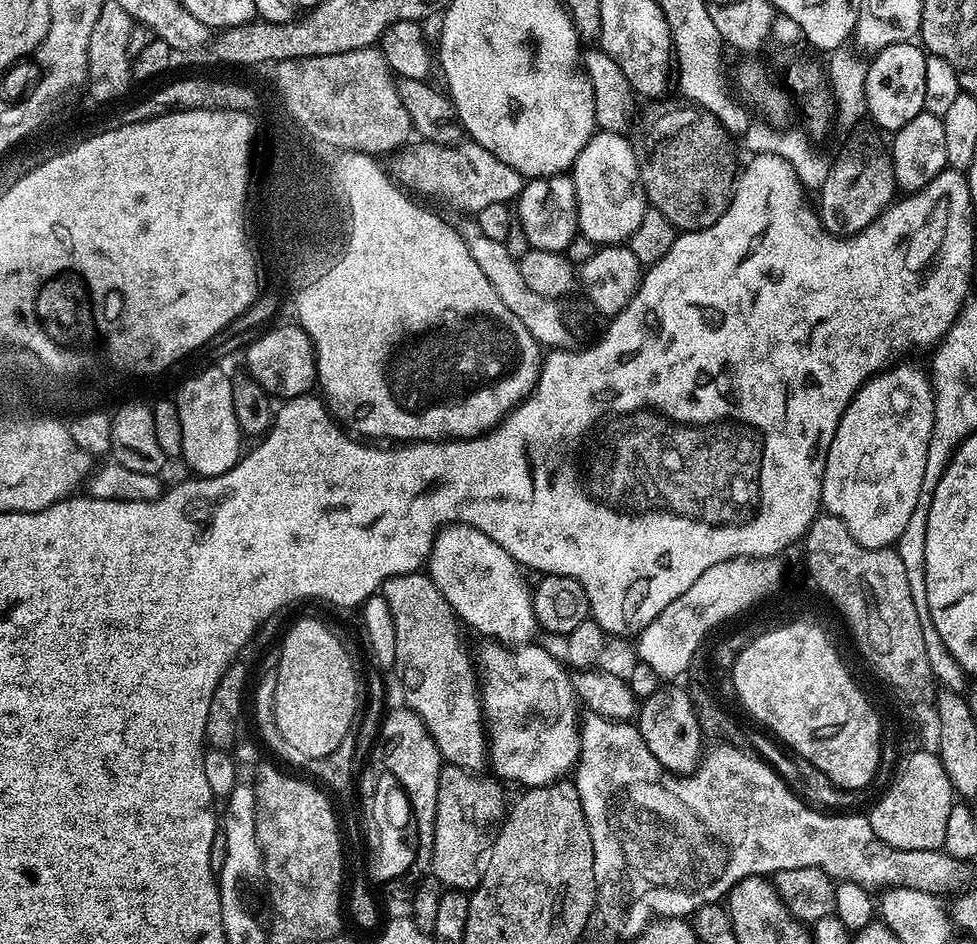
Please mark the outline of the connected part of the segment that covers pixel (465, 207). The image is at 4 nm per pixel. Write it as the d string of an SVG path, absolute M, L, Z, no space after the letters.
M412 142L399 149L395 153L394 159L396 161L393 162L392 168L390 167L390 172L399 187L415 194L417 197L429 196L430 199L437 200L440 204L449 204L456 212L474 214L478 210L483 210L485 206L511 205L526 183L525 177L520 176L518 170L506 166L506 162L502 162L502 158L494 158L494 154L490 154L490 150L471 142L458 144Z

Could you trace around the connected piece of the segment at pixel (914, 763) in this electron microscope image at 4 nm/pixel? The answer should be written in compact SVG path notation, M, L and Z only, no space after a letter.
M930 750L912 752L908 757L905 755L888 785L884 797L873 806L872 812L867 813L874 834L898 850L943 849L946 822L954 803L954 789L937 753Z

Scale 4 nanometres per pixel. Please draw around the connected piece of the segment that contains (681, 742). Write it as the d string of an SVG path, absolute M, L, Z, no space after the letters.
M662 686L650 698L646 698L638 708L638 727L650 754L662 762L669 772L686 774L699 763L702 755L702 737L694 706L687 691L681 688Z

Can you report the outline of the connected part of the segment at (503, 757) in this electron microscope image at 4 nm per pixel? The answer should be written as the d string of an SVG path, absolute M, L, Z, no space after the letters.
M499 642L485 644L488 645L480 652L480 664L478 660L478 672L482 677L478 695L487 724L486 752L490 757L490 768L492 764L491 771L501 781L513 780L516 784L524 784L520 786L525 789L540 788L557 778L567 777L574 764L574 728L568 725L573 701L570 699L570 676L565 665L559 659L556 661L546 649L535 648L532 642L515 650Z

